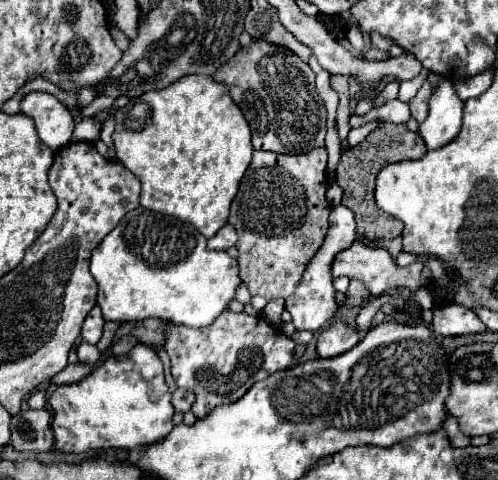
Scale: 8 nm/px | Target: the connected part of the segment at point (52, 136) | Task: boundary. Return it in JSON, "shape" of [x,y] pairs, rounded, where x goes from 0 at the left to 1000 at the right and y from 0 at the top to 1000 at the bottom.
{"shape":[[[64,190],[48,198],[40,215],[40,231],[68,248],[80,294],[88,294],[100,310],[116,315],[137,302],[149,273],[149,244],[108,198]]]}

